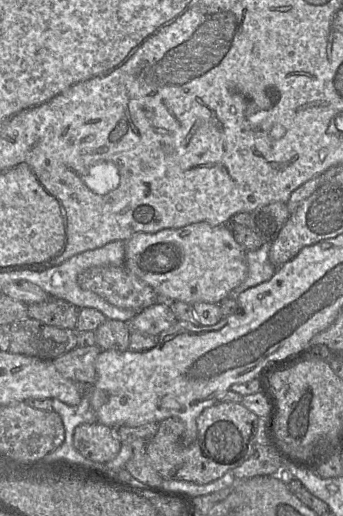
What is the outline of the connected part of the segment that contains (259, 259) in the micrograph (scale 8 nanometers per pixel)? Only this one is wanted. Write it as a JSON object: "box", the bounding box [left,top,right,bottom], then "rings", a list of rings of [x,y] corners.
{"box":[227,242,276,300],"rings":[[[264,242],[263,245],[254,251],[246,252],[248,272],[245,280],[236,287],[227,298],[237,300],[237,297],[245,290],[269,280],[276,272],[269,261],[269,250],[271,242]]]}

